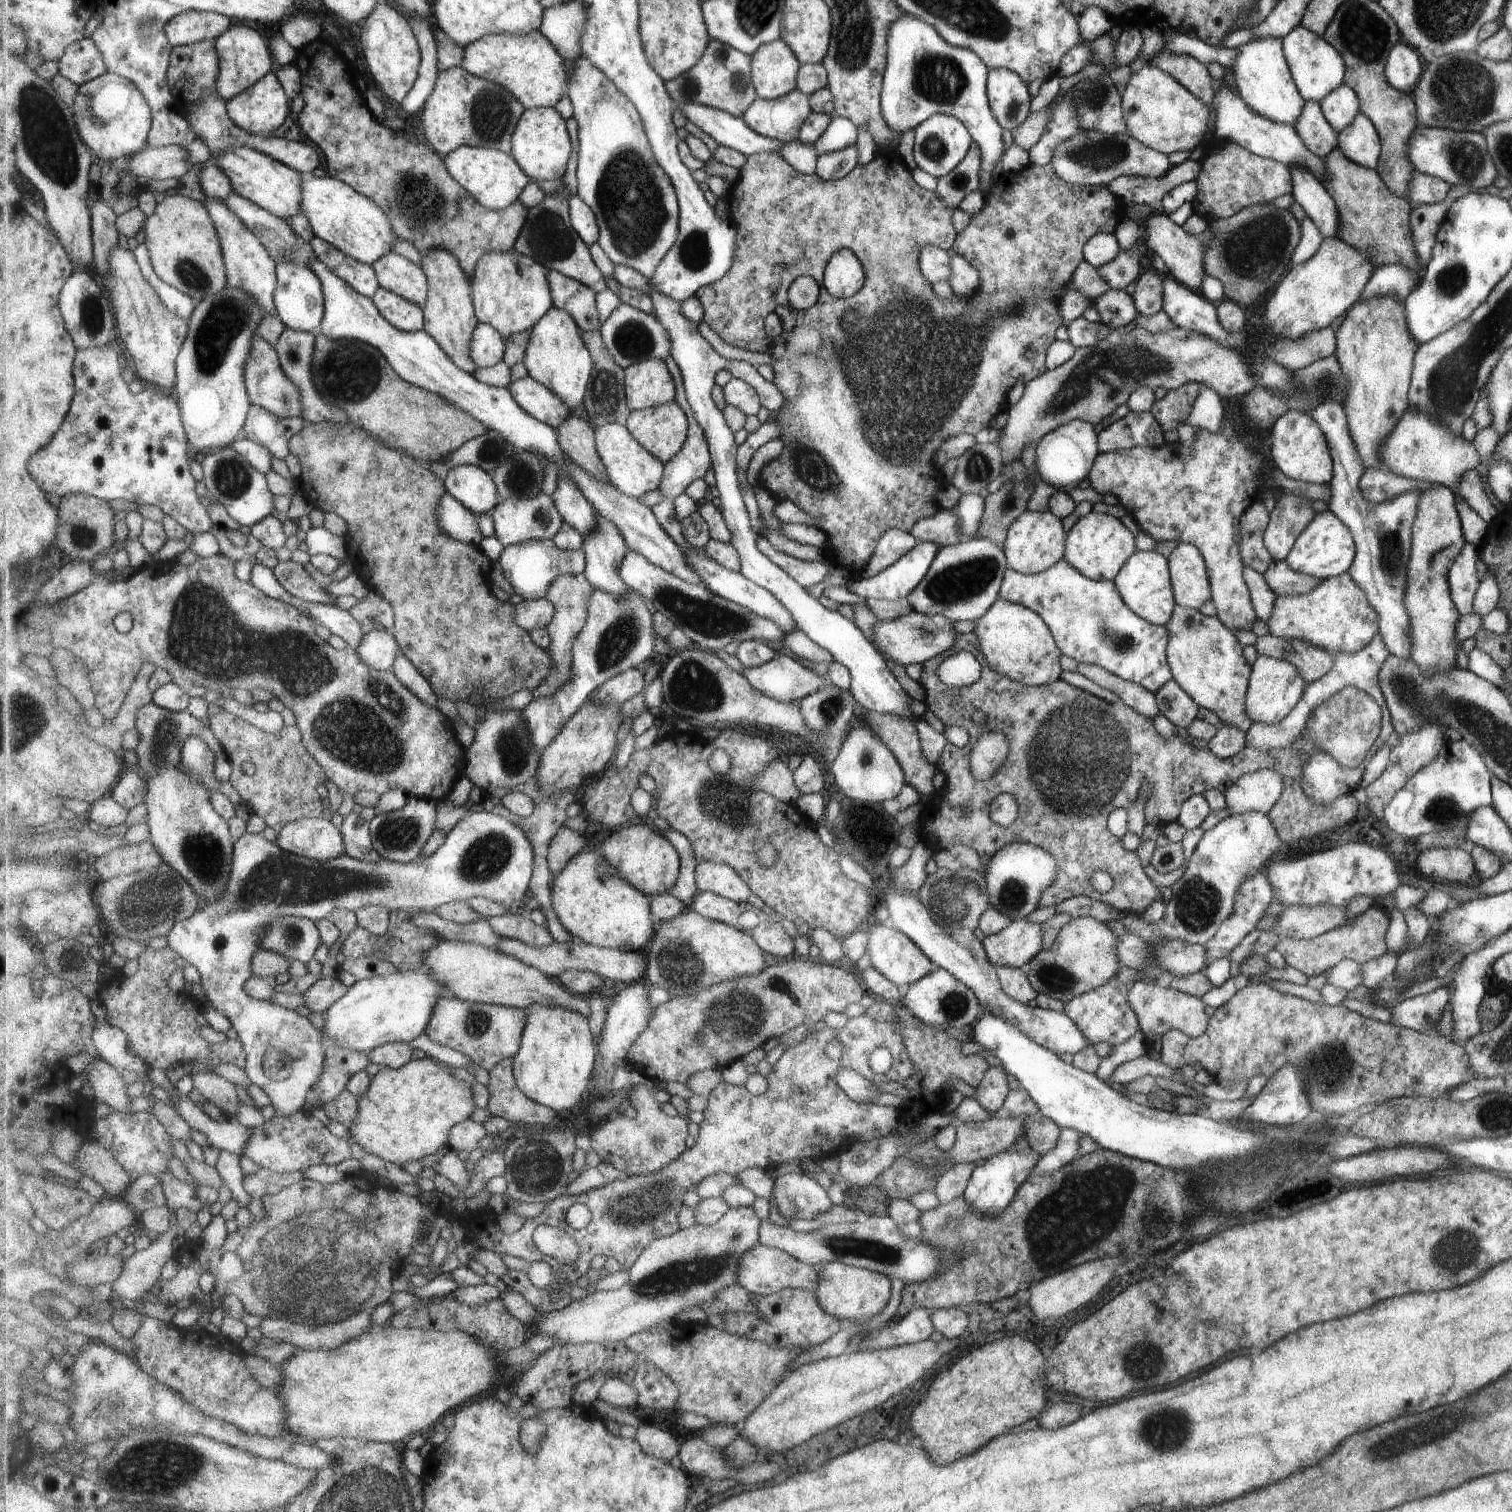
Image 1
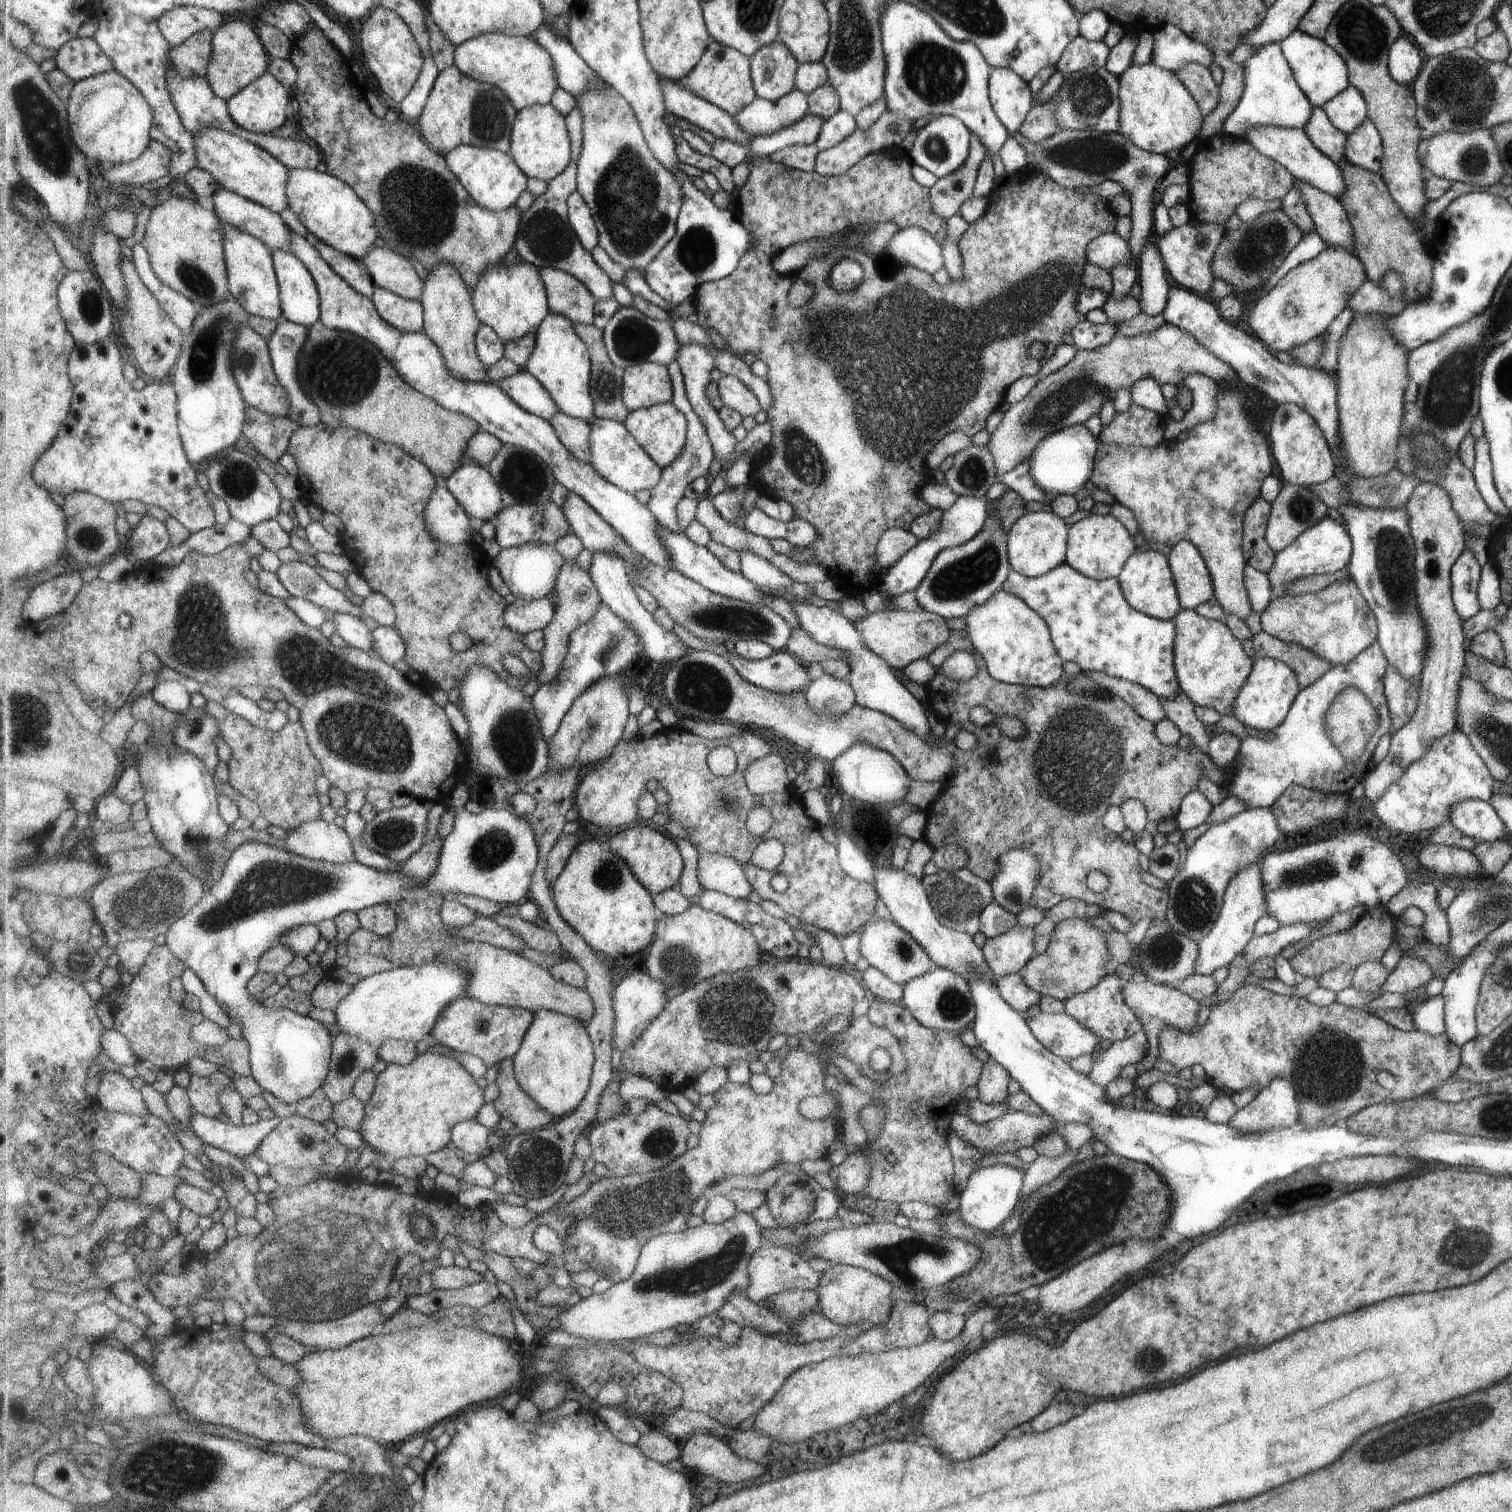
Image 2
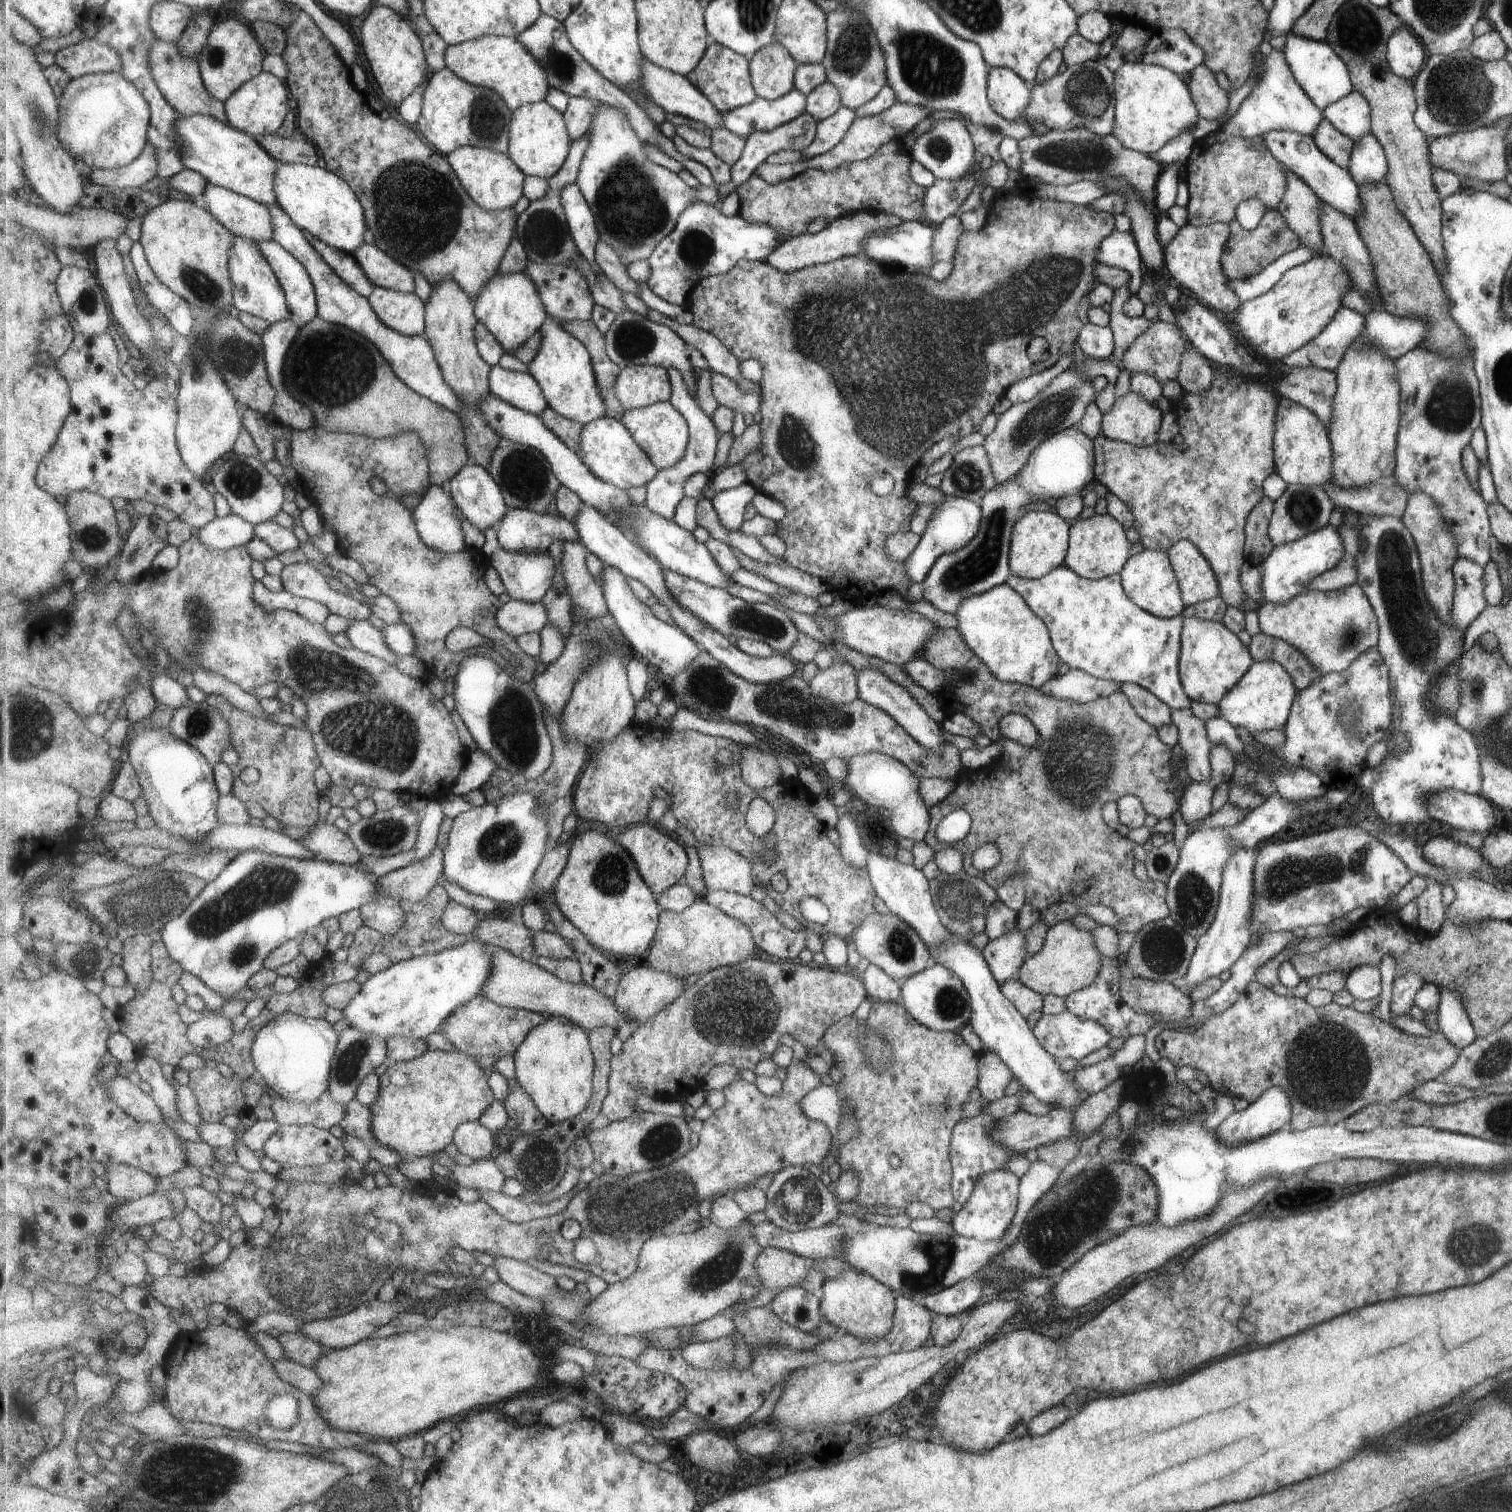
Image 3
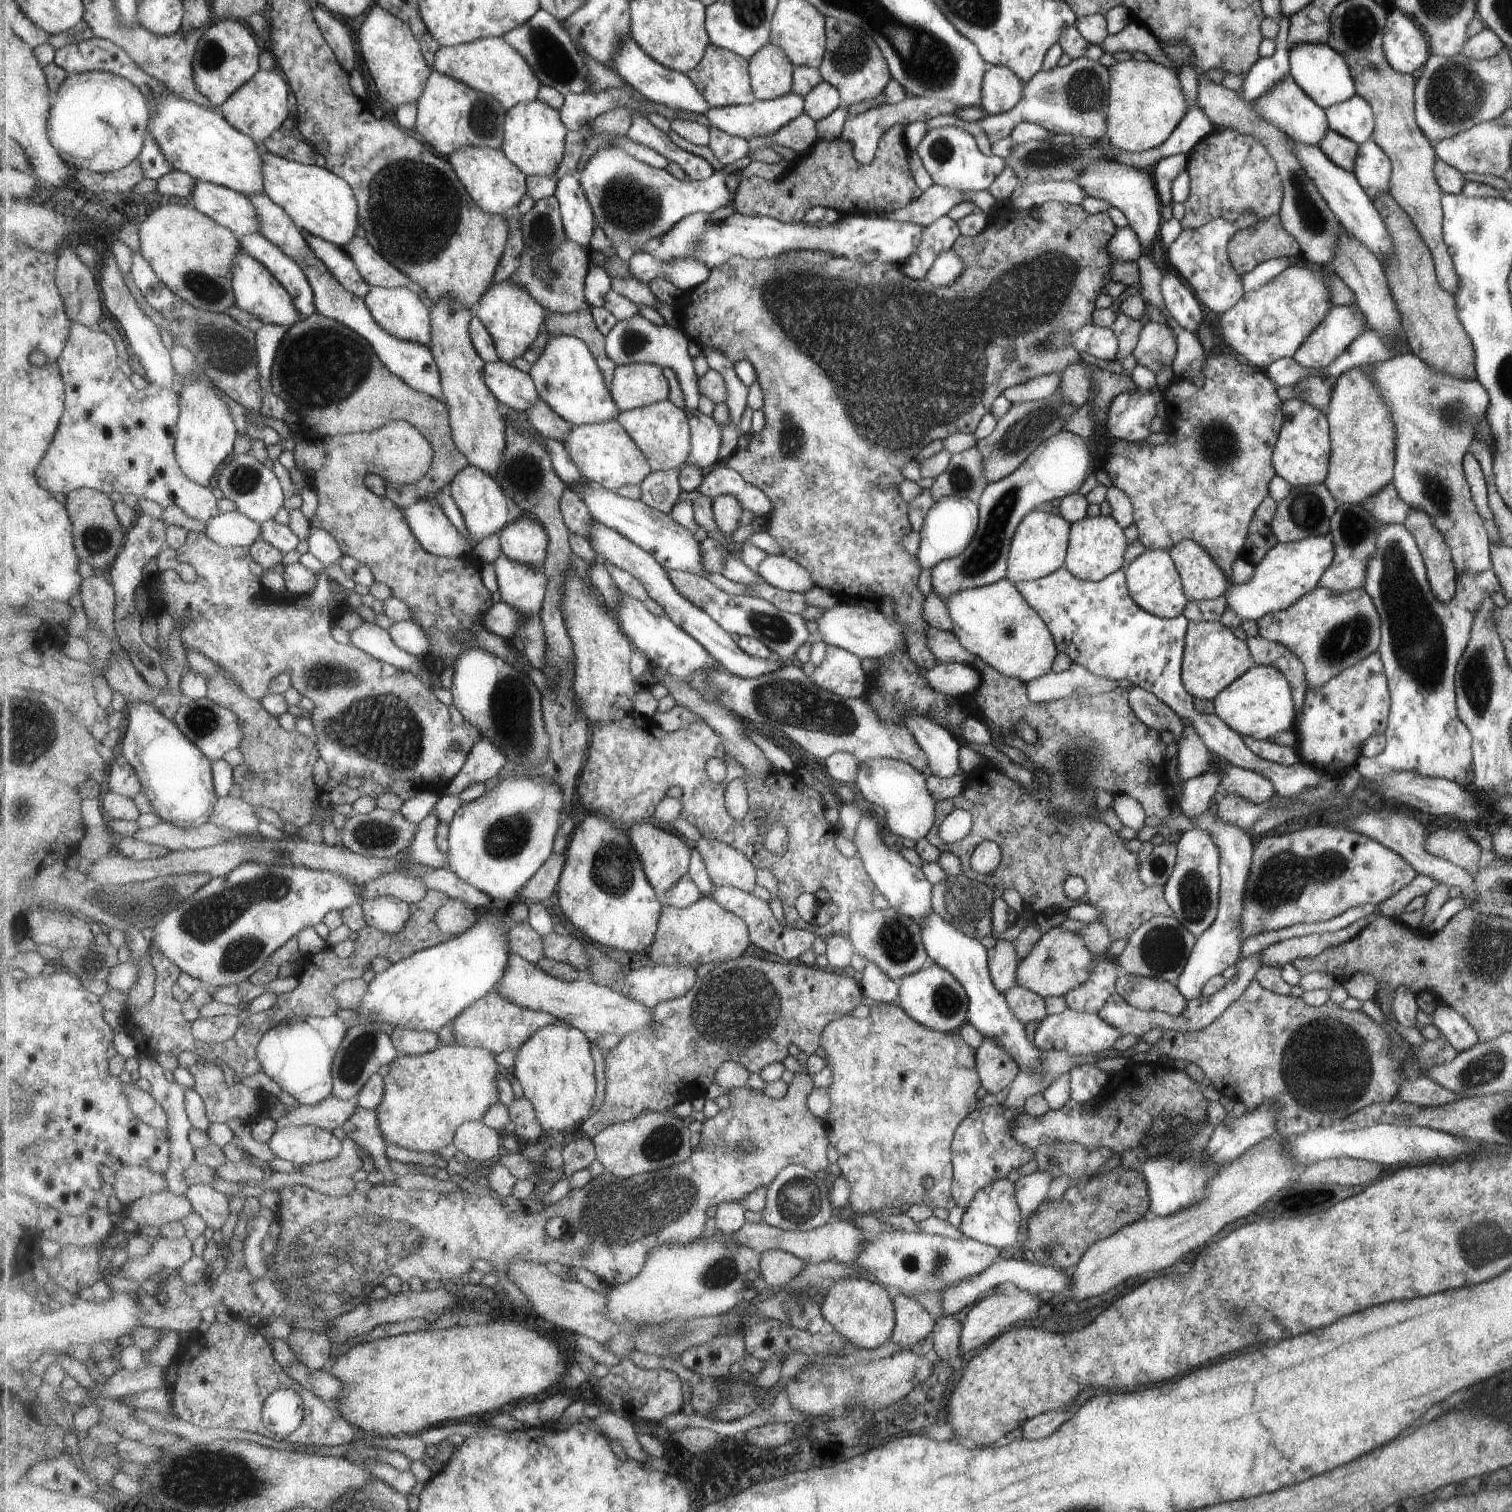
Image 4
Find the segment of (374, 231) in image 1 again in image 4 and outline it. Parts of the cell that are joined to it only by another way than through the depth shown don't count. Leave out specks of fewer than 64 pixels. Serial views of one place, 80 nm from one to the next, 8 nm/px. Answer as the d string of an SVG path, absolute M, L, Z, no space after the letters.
M263 149L265 194L280 204L303 230L345 248L360 225L360 206L353 187L327 167L306 165Z

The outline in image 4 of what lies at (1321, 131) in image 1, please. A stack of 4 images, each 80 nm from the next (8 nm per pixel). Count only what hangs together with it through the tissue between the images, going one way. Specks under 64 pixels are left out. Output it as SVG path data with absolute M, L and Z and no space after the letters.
M1329 129L1325 131L1324 137L1316 145L1321 152L1325 153L1325 156L1328 156L1329 160L1332 160L1333 164L1352 172L1356 152L1359 150L1359 145L1356 142Z

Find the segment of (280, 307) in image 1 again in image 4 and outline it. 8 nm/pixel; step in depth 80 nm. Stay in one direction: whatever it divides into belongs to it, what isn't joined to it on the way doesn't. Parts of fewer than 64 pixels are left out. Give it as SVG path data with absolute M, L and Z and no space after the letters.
M253 233L241 237L241 249L251 253L280 280L280 283L293 297L296 307L303 318L315 315L316 294L304 268L293 260L286 252L283 252L273 241L270 241L261 233Z

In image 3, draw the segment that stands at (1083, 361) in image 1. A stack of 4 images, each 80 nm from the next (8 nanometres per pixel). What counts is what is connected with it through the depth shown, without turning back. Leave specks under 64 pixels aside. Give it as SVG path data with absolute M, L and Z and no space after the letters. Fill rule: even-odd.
M1155 319L1147 328L1133 340L1131 346L1125 348L1121 362L1117 364L1120 370L1127 370L1129 375L1144 371L1153 376L1157 382L1164 384L1177 377L1180 369L1180 360L1183 358L1188 342L1179 328L1173 328L1173 324ZM1065 370L1055 376L1043 390L1039 390L1031 400L1009 406L1009 409L999 415L996 427L985 436L982 444L989 470L995 483L1001 483L1012 478L1031 458L1032 452L1049 436L1072 427L1084 416L1085 410L1096 398L1092 382L1077 376L1077 372Z

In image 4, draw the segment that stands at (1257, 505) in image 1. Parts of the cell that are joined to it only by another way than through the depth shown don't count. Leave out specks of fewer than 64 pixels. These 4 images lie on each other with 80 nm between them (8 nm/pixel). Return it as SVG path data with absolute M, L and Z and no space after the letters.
M1267 497L1253 513L1248 526L1247 540L1240 556L1251 564L1259 564L1260 560L1277 543L1271 527L1272 518L1276 512L1276 502L1273 497Z

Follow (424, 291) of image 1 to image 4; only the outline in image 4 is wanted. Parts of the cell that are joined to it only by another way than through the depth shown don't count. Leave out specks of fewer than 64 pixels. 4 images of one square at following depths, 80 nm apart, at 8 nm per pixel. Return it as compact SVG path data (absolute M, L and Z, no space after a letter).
M353 237L344 249L353 257L357 268L371 286L413 288L412 278L377 252L365 237Z

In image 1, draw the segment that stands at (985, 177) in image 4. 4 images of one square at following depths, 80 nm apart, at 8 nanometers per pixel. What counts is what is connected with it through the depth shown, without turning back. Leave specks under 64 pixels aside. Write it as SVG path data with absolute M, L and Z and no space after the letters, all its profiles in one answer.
M933 114L913 129L913 161L916 168L939 179L959 164L971 142L971 134L957 118L947 114Z

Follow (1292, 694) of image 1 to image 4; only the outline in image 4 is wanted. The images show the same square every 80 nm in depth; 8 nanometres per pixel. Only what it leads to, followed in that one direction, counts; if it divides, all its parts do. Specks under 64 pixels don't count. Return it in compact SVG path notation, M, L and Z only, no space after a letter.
M1270 666L1249 667L1239 679L1225 687L1212 700L1212 704L1213 714L1242 738L1271 740L1271 736L1277 732L1291 731L1295 724L1295 704L1292 700L1291 686L1279 669Z

